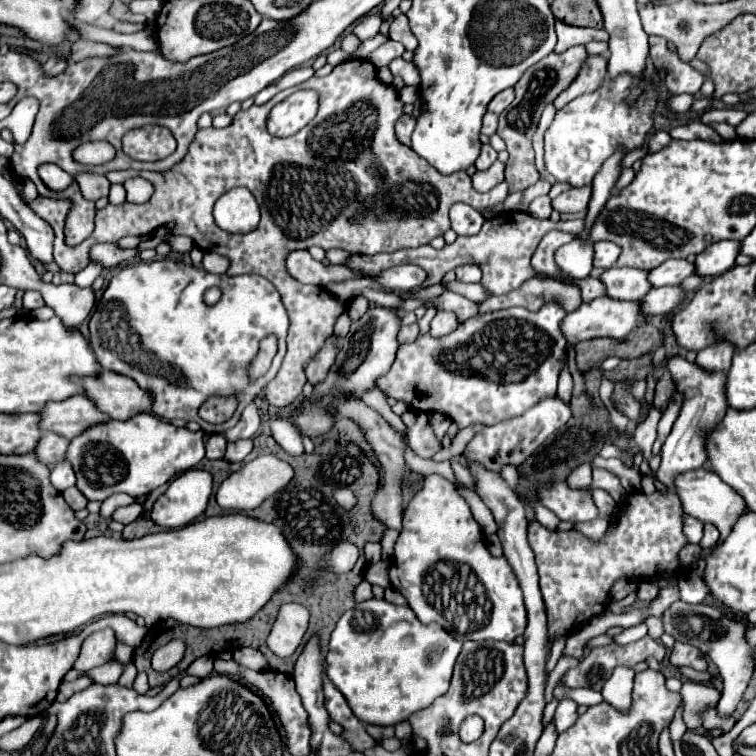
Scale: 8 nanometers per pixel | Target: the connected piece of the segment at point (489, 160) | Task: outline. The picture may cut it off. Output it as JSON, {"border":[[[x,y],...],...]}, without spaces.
{"border":[[[484,145],[482,153],[480,153],[478,161],[476,161],[476,169],[488,169],[496,161],[496,157],[498,157],[498,153],[490,145]]]}

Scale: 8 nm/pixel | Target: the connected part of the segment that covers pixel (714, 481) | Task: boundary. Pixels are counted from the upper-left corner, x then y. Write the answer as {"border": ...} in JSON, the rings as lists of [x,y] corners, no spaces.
{"border":[[[694,469],[694,471],[686,471],[682,475],[676,475],[674,477],[674,489],[678,491],[678,499],[682,499],[682,509],[686,511],[686,515],[694,515],[696,519],[706,521],[706,523],[714,523],[718,527],[720,539],[716,545],[728,537],[732,525],[738,521],[738,517],[746,509],[744,499],[712,471]]]}

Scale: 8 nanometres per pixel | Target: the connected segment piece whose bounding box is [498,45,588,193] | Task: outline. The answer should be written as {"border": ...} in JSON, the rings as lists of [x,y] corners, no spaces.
{"border":[[[582,45],[578,47],[570,47],[568,51],[564,51],[562,55],[558,53],[550,53],[546,55],[542,61],[538,61],[536,65],[532,65],[524,75],[522,79],[516,83],[514,91],[516,91],[516,99],[510,103],[510,107],[506,107],[498,121],[498,135],[504,139],[506,147],[508,147],[508,153],[510,153],[510,159],[506,163],[506,183],[508,183],[508,191],[514,193],[514,191],[524,191],[526,187],[534,185],[540,175],[538,175],[538,169],[534,165],[534,149],[532,149],[532,135],[538,127],[538,119],[542,115],[542,109],[554,101],[558,97],[558,93],[562,89],[566,89],[574,77],[578,75],[578,69],[582,65],[582,61],[586,59],[586,49]]]}

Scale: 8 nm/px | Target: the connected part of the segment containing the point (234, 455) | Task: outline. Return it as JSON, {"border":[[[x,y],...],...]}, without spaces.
{"border":[[[252,439],[228,442],[224,457],[230,462],[240,462],[250,451],[252,451]]]}

